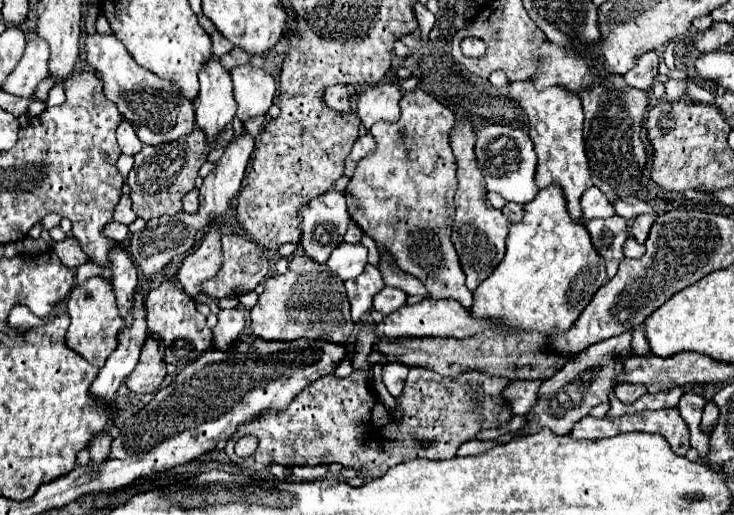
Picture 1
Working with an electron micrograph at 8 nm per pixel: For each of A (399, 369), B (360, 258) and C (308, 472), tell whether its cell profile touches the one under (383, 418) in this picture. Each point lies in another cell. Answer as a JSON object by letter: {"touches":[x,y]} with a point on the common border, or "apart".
{"A":{"touches":[404,382]},"B":"apart","C":{"touches":[309,465]}}

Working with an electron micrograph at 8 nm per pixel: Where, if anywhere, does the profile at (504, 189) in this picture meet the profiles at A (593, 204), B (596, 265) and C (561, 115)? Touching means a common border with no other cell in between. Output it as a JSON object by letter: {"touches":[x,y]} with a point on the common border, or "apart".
{"A":"apart","B":{"touches":[534,197]},"C":{"touches":[537,158]}}

